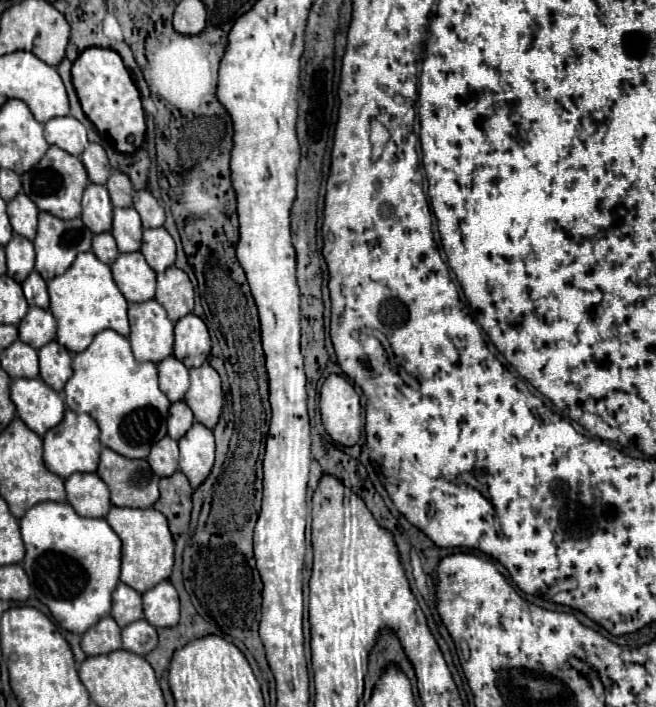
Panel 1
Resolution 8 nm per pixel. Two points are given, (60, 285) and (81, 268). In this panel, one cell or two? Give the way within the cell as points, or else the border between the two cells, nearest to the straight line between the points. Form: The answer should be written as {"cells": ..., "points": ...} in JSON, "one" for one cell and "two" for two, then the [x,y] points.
{"cells":"one","points":[[69,275]]}

